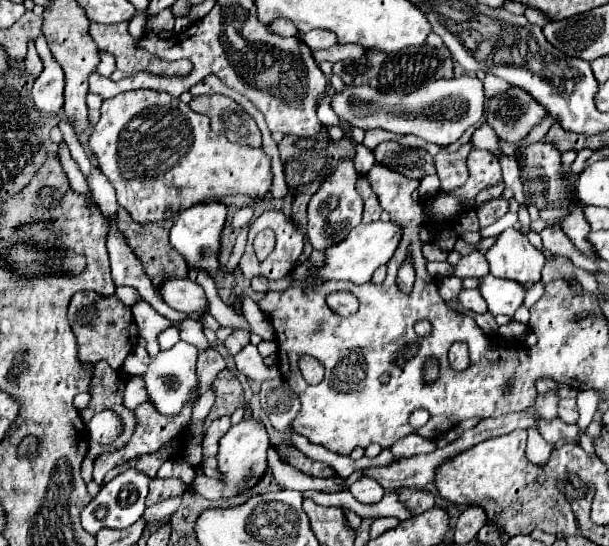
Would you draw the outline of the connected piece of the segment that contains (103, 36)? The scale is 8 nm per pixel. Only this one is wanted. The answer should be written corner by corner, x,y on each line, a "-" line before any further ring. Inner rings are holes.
91,23
91,37
97,43
101,51
107,51
115,57
117,69
111,73
113,81
121,81
125,77
131,77
133,73
145,71
145,73
161,73
161,75
179,75
187,77
193,69
193,63
187,59
181,61
163,61
159,57
153,57
145,49
137,49
135,39
127,31
127,23
117,25
99,25

